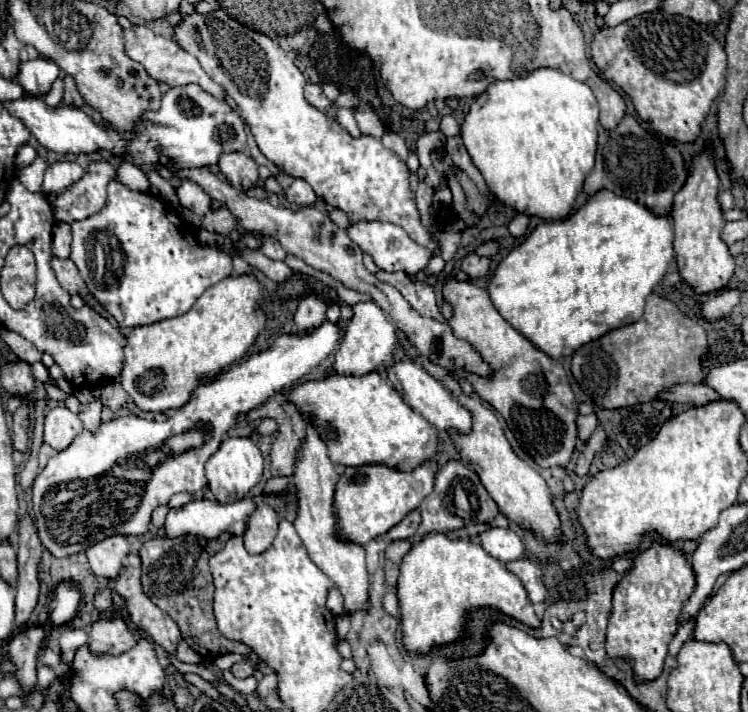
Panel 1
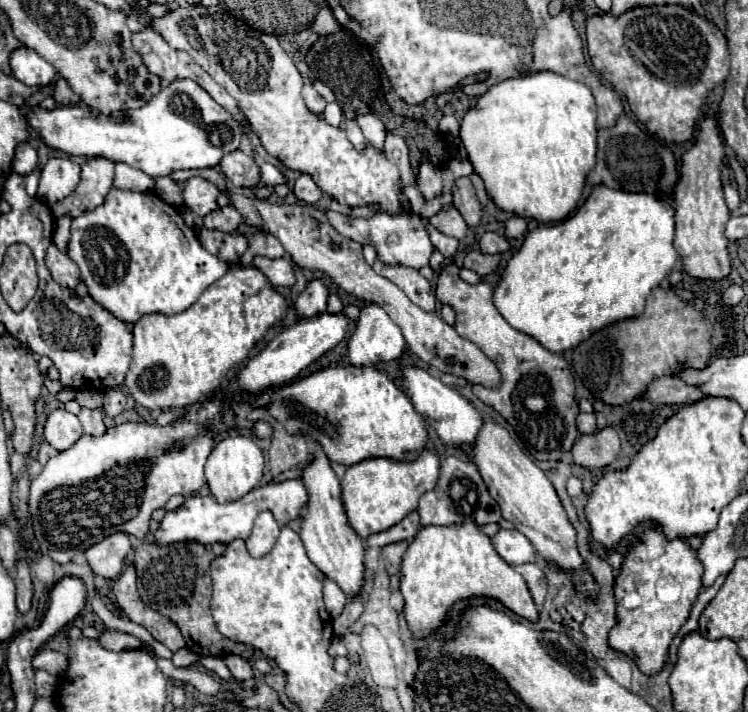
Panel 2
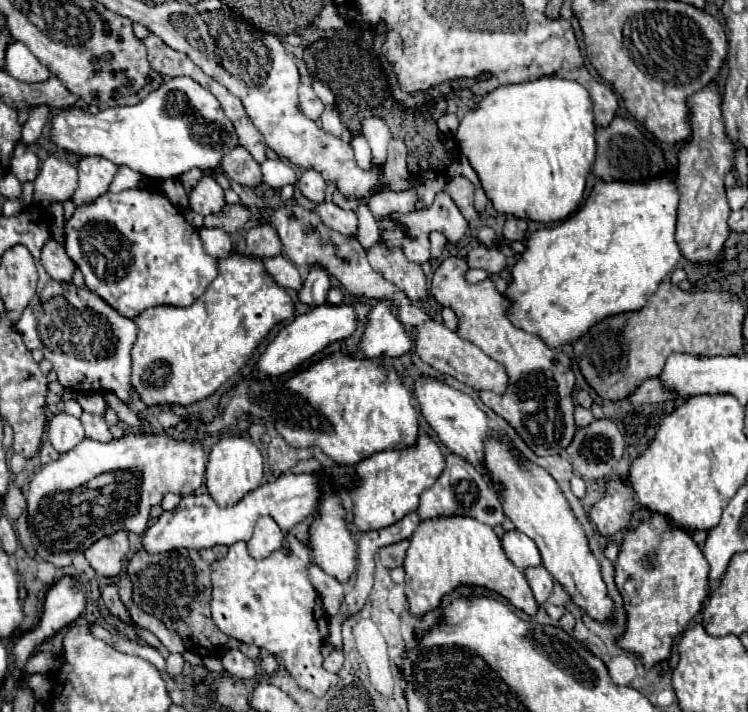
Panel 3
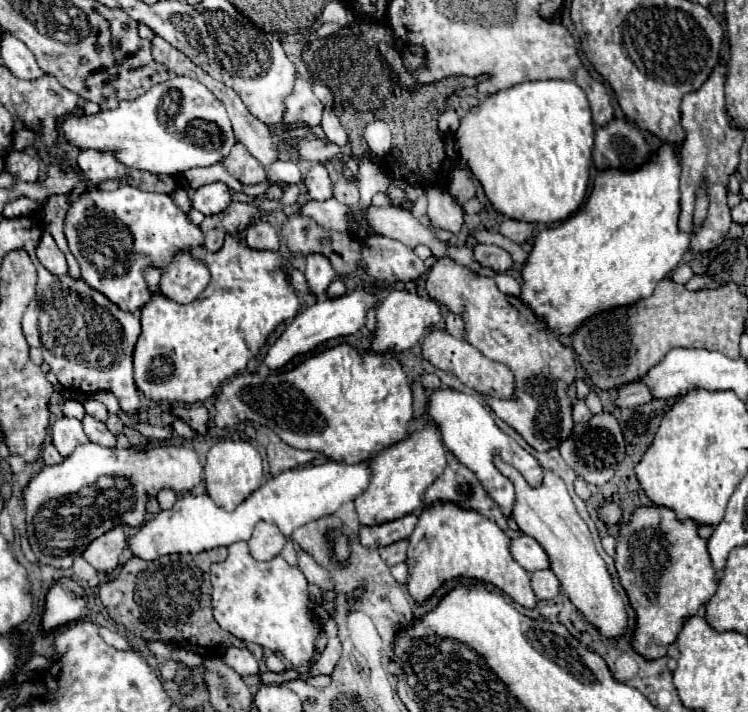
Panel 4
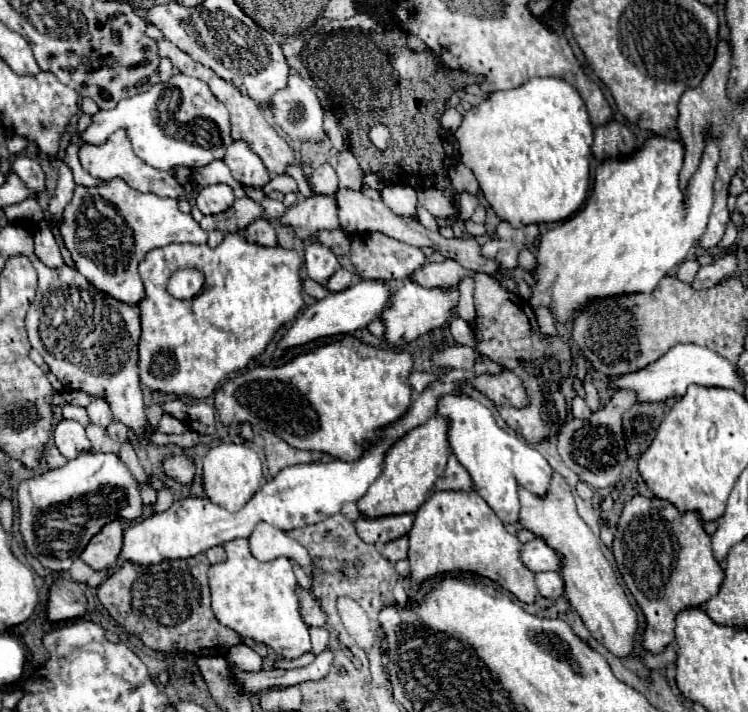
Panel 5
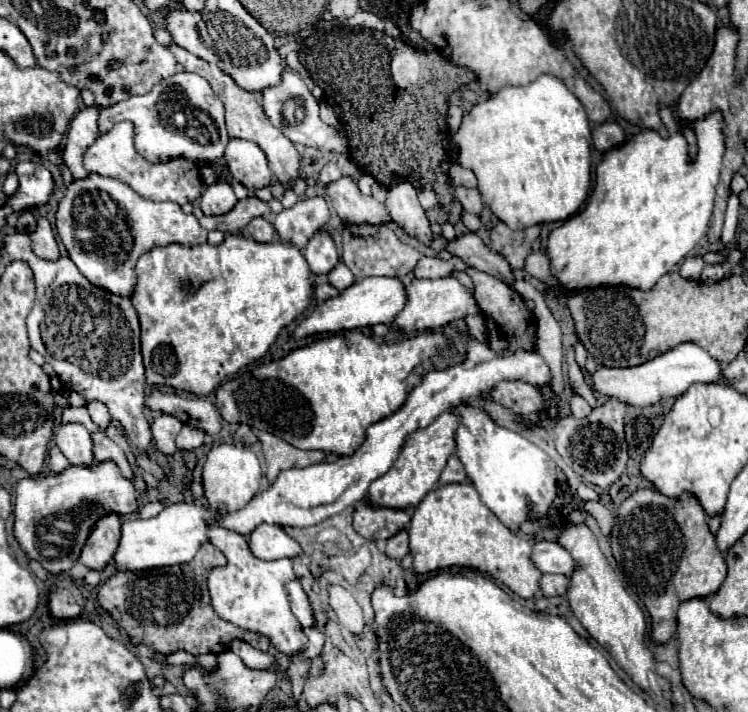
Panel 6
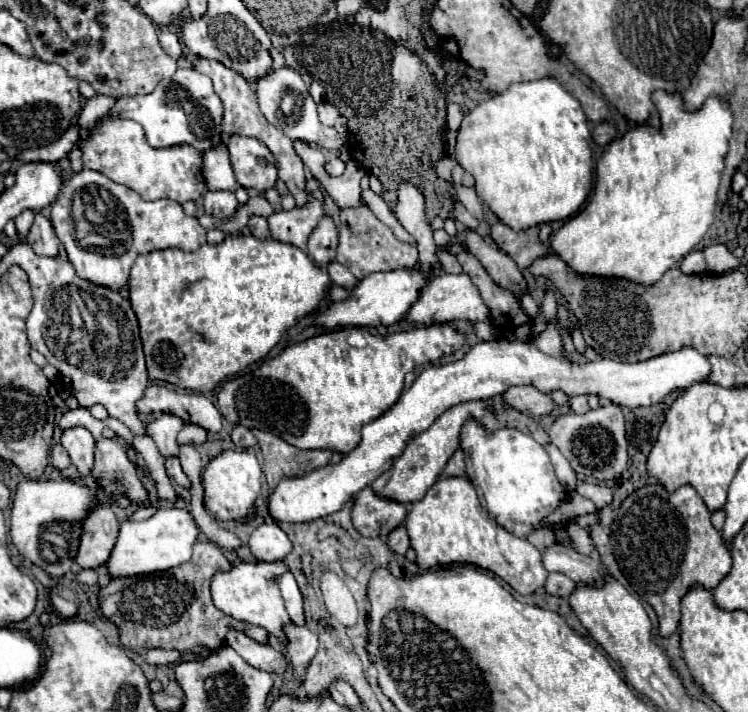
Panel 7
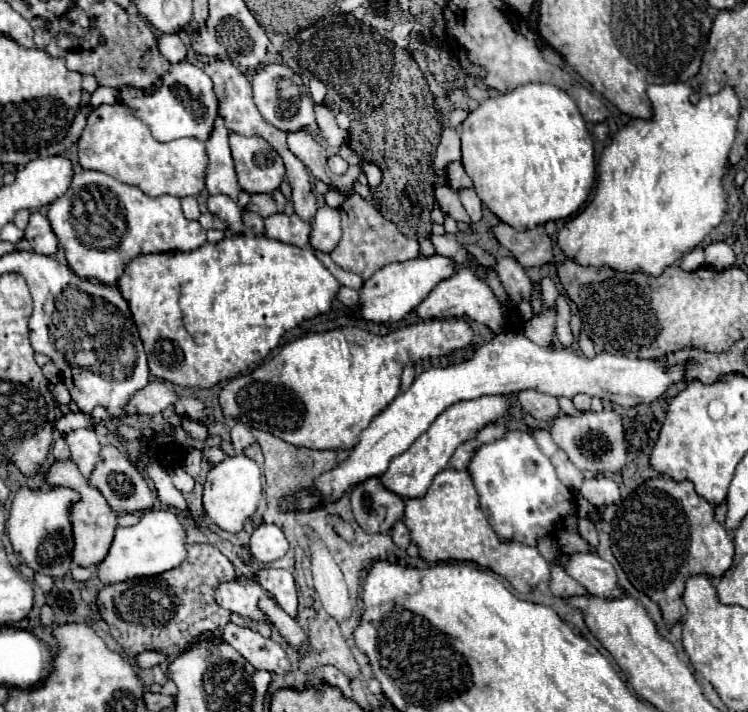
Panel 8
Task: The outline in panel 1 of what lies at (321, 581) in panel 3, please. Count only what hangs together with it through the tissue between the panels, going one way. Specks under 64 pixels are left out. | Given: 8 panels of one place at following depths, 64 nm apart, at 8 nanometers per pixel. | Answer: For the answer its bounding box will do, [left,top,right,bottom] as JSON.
[326,588,344,616]

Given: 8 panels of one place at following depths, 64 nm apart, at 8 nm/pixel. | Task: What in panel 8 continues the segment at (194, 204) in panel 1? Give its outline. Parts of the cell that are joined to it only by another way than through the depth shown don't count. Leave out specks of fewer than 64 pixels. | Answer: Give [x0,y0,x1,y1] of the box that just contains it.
[208,194,244,234]

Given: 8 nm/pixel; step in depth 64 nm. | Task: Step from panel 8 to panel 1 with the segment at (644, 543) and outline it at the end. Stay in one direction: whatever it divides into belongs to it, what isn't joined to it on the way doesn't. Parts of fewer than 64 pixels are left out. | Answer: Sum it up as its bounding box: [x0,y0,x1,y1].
[606,542,696,680]

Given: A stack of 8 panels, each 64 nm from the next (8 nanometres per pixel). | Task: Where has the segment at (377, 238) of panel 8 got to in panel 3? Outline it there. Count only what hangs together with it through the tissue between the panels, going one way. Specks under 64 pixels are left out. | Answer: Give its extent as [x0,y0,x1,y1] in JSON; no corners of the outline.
[366,242,428,300]

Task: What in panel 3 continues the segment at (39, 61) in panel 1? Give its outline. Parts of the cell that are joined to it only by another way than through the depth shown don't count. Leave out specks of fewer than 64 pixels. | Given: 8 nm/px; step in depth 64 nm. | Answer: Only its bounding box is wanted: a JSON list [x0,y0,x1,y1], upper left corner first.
[6,40,50,84]

